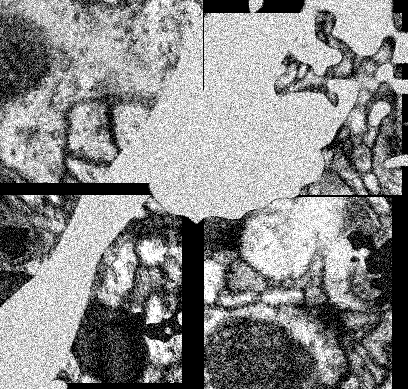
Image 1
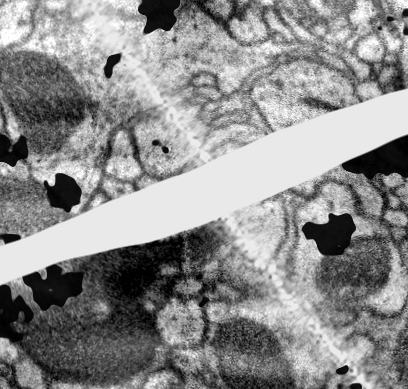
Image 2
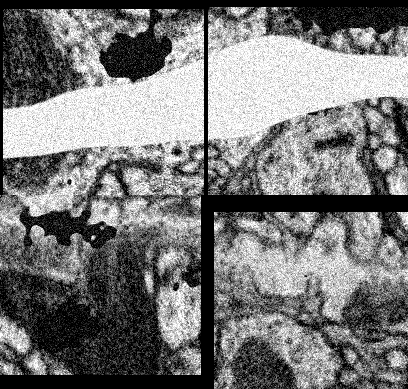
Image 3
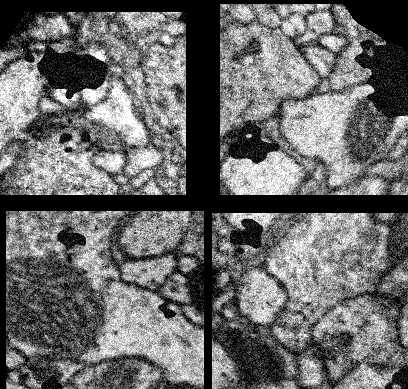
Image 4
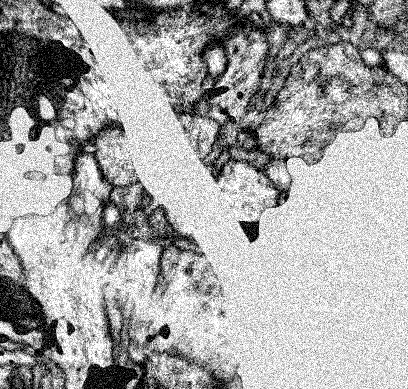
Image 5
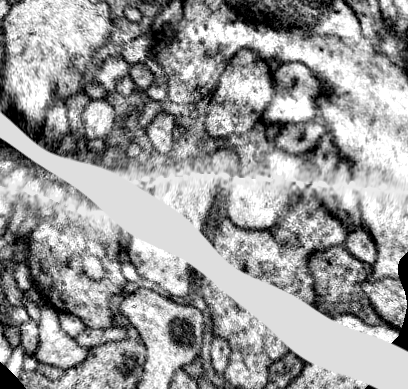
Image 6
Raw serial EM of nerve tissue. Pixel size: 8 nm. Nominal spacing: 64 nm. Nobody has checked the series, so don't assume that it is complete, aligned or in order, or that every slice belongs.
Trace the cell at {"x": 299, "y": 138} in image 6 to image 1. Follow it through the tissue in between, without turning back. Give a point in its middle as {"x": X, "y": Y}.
{"x": 96, "y": 176}

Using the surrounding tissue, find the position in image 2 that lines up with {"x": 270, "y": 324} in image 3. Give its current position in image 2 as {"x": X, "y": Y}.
{"x": 259, "y": 308}

